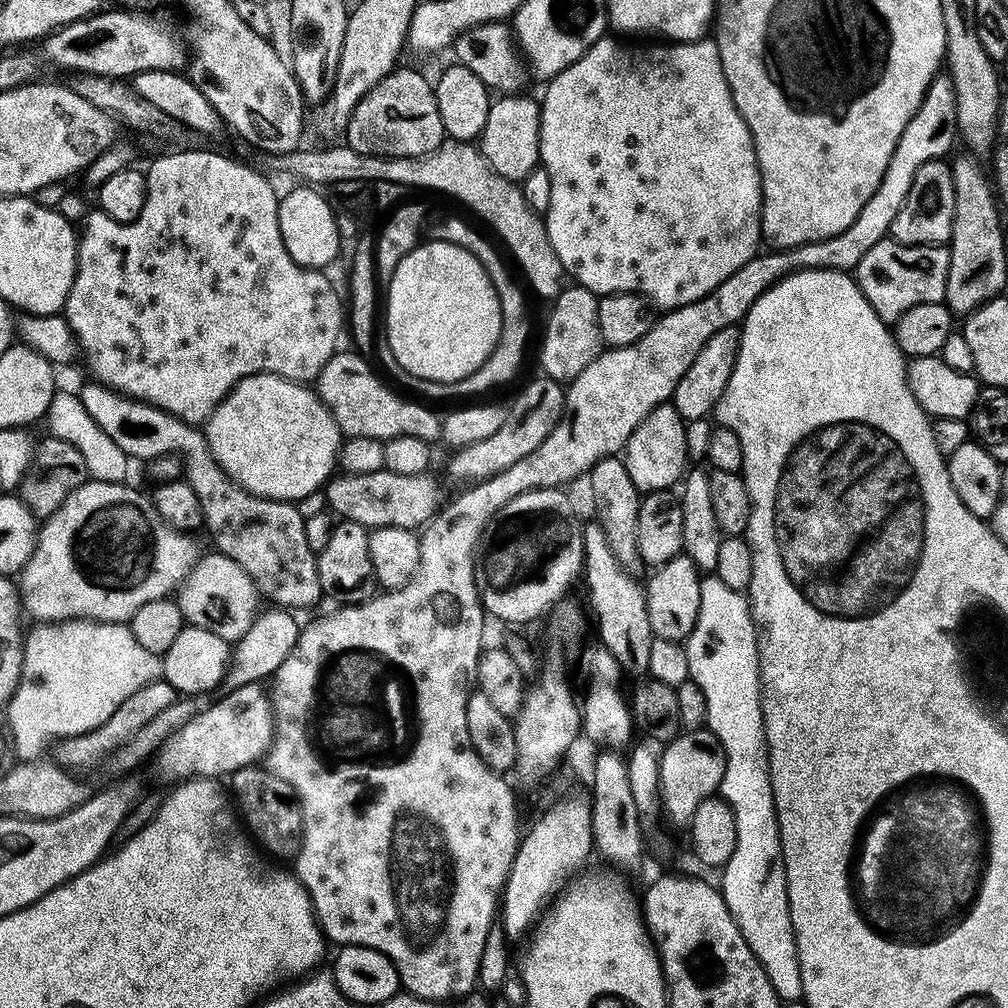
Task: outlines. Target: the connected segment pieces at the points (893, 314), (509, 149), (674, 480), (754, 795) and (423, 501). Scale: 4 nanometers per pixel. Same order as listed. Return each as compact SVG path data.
M885 238L863 256L862 262L858 262L858 266L854 270L854 279L862 290L866 302L870 302L870 306L874 306L874 314L878 314L878 318L882 318L884 324L892 326L914 306L920 306L922 303L941 303L944 300L949 266L950 254L945 245L899 244L894 239Z
M504 94L488 106L486 126L480 131L478 147L502 178L523 182L540 164L540 106L525 94Z
M671 402L660 404L637 426L626 442L622 459L630 474L630 482L642 494L667 492L681 483L688 464L688 432L686 421Z
M715 574L703 577L702 602L698 602L698 622L688 635L686 649L690 678L706 694L707 729L713 732L724 751L726 770L719 795L734 814L738 842L734 854L722 869L724 901L738 926L746 946L758 958L770 986L781 1001L802 997L801 974L790 922L786 894L786 874L780 845L780 827L770 786L770 762L766 746L766 726L760 689L760 638L752 621L752 606L738 590L720 583Z
M387 470L374 473L336 474L329 479L323 491L328 499L327 507L337 517L358 522L369 530L382 526L419 529L427 525L440 511L442 501L445 499L439 482L428 472L409 476L394 474Z

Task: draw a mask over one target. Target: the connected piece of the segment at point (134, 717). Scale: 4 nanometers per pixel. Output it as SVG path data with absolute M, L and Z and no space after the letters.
M157 678L142 689L136 690L134 694L130 694L129 698L122 702L118 710L102 726L98 726L84 735L69 736L66 739L56 741L50 748L51 759L63 767L75 768L74 766L88 764L100 757L104 758L128 742L155 715L174 704L177 698L178 694L174 688L162 678Z

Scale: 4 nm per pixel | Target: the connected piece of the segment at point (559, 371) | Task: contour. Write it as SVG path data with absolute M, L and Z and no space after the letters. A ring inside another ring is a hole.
M566 286L551 301L552 313L544 328L544 341L540 344L540 364L549 380L570 382L598 358L605 347L602 330L598 328L598 306L595 292L579 286Z

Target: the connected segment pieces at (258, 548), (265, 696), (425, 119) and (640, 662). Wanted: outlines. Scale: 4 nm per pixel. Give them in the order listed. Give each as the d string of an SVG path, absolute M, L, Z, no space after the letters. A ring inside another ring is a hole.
M88 382L84 389L78 392L86 413L102 428L115 445L124 451L133 461L147 462L159 456L178 455L182 459L182 474L202 505L204 523L210 530L217 551L238 562L253 582L257 593L264 599L268 598L273 605L288 609L308 608L323 597L321 582L318 577L317 555L307 545L305 522L299 513L297 505L283 500L266 499L246 491L236 484L226 473L209 450L207 435L195 425L185 423L174 414L156 408L145 400L133 400L122 392L115 392L104 384Z
M259 682L224 694L221 700L213 699L208 708L190 719L188 725L182 726L156 752L154 763L162 779L183 782L189 778L228 778L267 757L274 735L269 689Z
M397 67L381 78L354 106L346 129L347 147L363 156L424 156L446 138L438 114L436 89L420 72Z
M595 522L585 523L584 529L584 570L582 584L588 587L588 604L600 631L599 643L613 656L625 673L648 672L650 648L654 639L650 630L650 617L646 614L646 598L641 581L614 558L606 534Z

